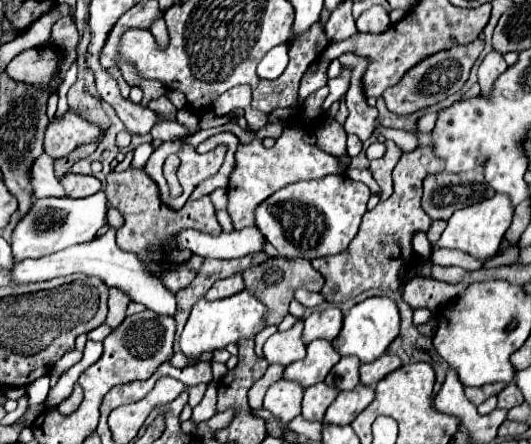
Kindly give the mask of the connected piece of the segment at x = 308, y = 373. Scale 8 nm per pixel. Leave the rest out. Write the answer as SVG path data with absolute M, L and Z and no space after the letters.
M314 340L308 344L306 356L298 362L292 362L286 366L284 370L284 378L286 380L296 380L300 382L304 388L322 382L330 368L336 366L340 362L340 354L334 350L332 342L328 340Z

